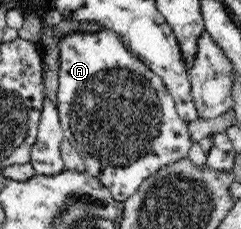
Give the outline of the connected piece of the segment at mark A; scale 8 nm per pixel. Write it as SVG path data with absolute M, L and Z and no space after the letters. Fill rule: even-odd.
M101 29L96 32L86 33L86 31L77 31L70 34L62 35L58 40L59 50L59 68L58 68L58 108L59 121L63 129L65 139L72 142L75 150L82 157L86 164L86 171L101 181L114 197L114 200L124 202L129 196L132 196L141 186L142 182L156 174L160 168L170 166L172 162L180 161L182 157L188 157L189 151L193 146L190 132L188 132L187 122L178 115L175 108L175 101L172 99L170 91L166 88L164 81L148 65L144 64L141 59L132 54L128 47L124 45L120 35L112 29Z

